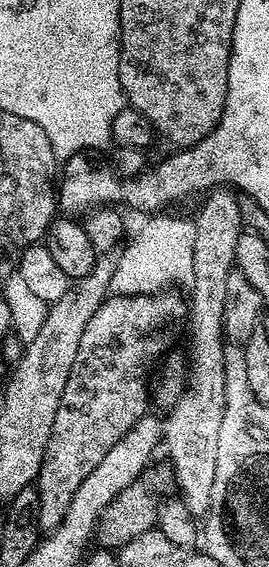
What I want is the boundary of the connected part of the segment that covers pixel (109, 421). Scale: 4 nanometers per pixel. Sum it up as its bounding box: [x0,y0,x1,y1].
[34,291,190,531]

